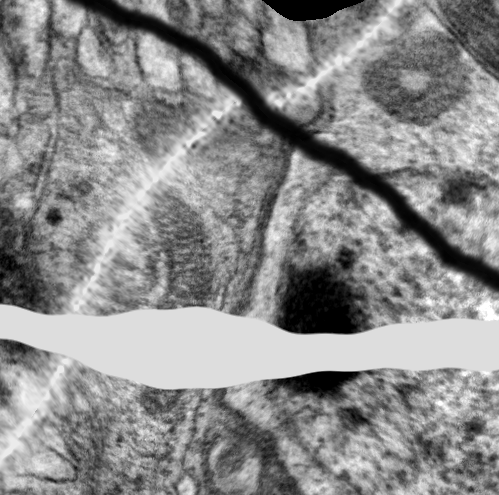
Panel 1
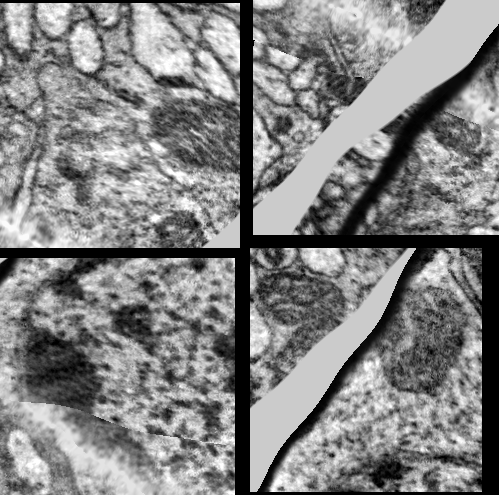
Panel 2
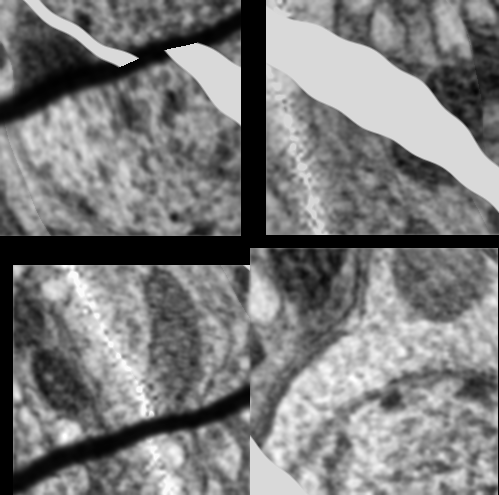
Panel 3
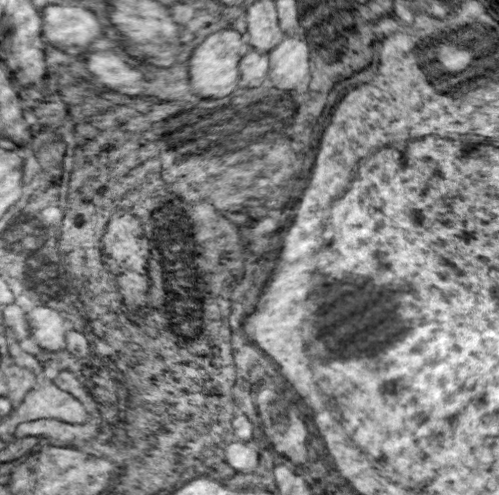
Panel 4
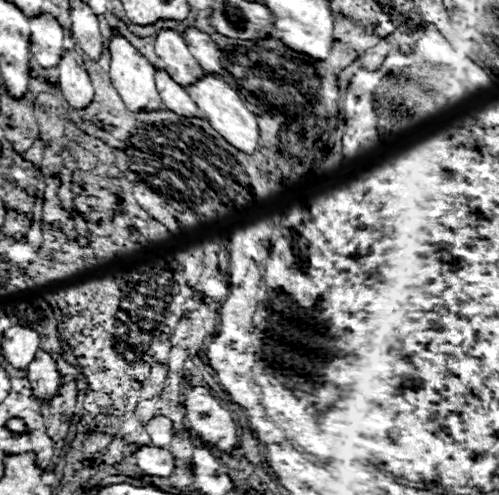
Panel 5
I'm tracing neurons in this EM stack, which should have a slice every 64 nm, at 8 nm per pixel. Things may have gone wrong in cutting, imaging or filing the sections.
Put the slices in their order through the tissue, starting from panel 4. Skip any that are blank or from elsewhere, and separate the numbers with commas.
4, 1, 3, 5, 2

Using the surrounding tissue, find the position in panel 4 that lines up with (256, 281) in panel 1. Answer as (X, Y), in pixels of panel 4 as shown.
(275, 287)

